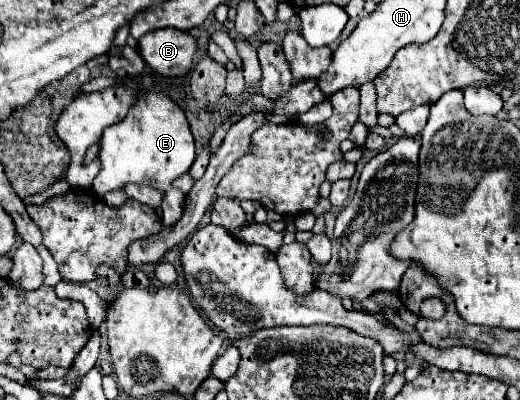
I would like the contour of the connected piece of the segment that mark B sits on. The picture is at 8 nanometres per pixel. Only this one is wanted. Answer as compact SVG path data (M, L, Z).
M159 29L139 39L137 53L159 75L185 75L193 65L195 37L179 29Z

